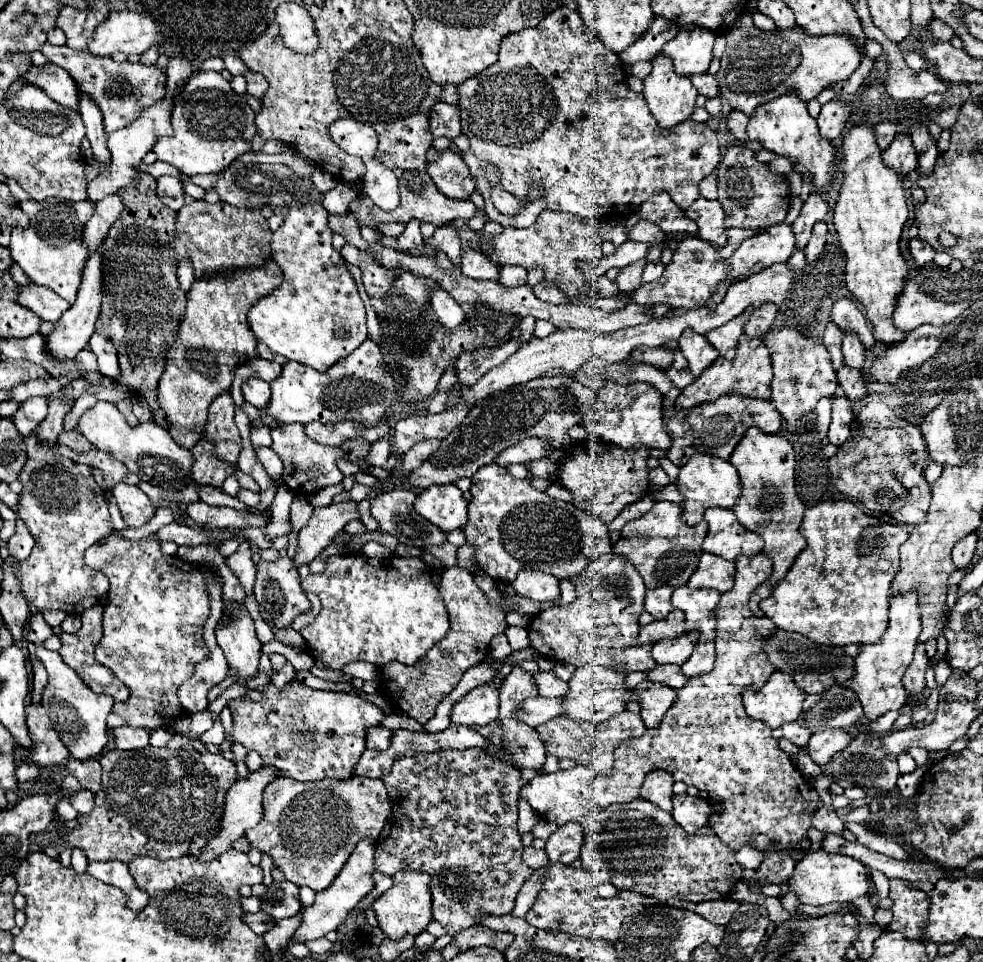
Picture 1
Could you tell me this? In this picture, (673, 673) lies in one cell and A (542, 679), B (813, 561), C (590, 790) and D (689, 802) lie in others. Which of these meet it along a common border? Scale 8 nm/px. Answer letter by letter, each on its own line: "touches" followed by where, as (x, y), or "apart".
A: apart
B: apart
C: touches (684, 685)
D: apart

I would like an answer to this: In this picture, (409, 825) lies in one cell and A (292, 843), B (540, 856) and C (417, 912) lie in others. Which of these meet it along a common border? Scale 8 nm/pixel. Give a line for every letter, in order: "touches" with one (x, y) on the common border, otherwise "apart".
A: touches (391, 807)
B: touches (524, 861)
C: touches (429, 884)

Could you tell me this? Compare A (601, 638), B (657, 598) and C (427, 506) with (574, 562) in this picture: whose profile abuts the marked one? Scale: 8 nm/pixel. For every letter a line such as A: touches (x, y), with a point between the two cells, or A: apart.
A: touches (591, 562)
B: apart
C: touches (467, 515)

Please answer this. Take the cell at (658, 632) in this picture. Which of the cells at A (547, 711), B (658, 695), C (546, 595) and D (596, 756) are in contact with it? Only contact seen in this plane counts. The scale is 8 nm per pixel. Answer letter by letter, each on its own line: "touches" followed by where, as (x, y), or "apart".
A: apart
B: apart
C: apart
D: apart

